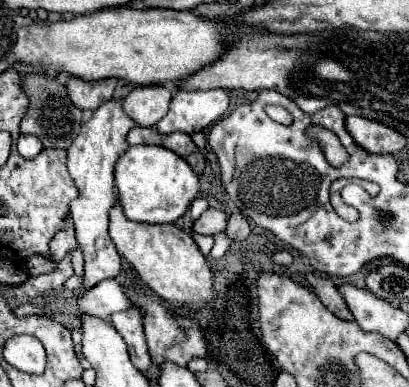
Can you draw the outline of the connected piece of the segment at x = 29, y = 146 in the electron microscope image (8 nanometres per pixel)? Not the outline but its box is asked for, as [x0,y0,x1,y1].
[18,135,42,159]

